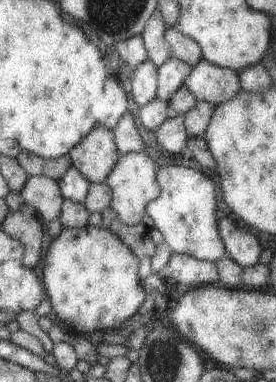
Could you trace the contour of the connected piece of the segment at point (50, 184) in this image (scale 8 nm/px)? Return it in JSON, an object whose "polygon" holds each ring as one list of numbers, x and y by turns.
{"polygon":[[28,176,20,193,24,206,40,215,46,226,60,216,65,197,56,180,49,176]]}

